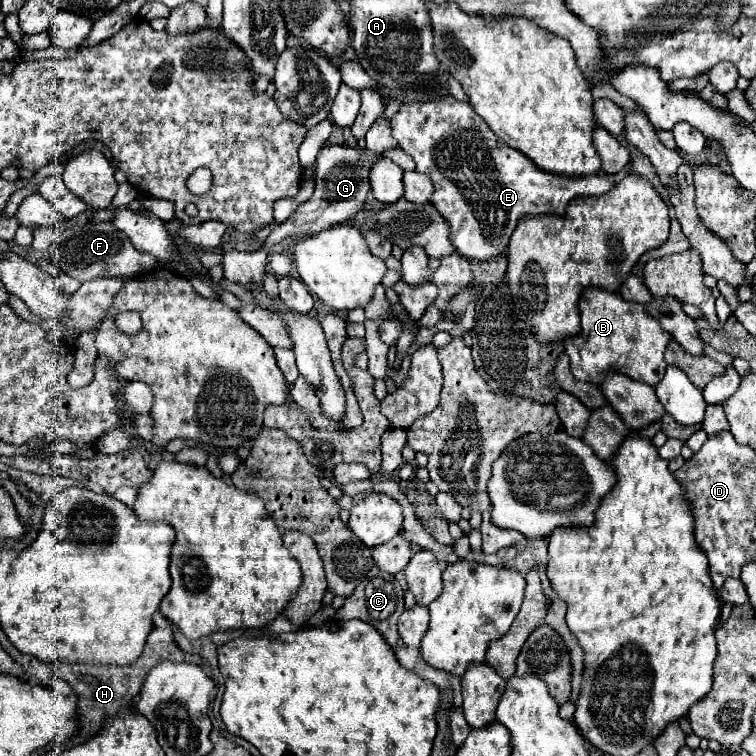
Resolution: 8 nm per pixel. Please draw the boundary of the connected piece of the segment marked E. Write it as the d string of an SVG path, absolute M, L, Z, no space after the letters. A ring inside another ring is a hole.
M452 95L440 97L432 103L412 103L400 107L400 111L392 119L392 135L398 145L416 161L416 171L432 179L432 205L450 225L450 241L454 245L454 251L460 257L476 263L492 261L498 255L504 255L510 235L514 233L520 219L536 215L564 217L566 207L574 197L600 197L616 185L614 175L562 177L536 169L536 165L520 151L500 141L468 103L456 101Z

